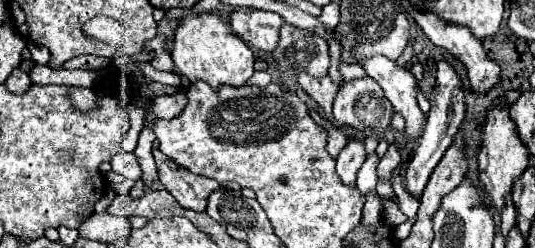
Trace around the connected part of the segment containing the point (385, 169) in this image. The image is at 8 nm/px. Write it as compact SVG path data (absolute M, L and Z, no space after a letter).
M390 145L390 147L388 147L388 153L386 153L386 155L380 159L380 163L378 163L378 179L392 185L392 173L394 173L394 169L398 167L398 163L400 163L398 147L396 147L396 145Z

